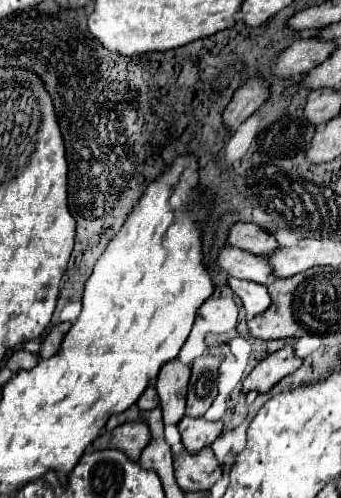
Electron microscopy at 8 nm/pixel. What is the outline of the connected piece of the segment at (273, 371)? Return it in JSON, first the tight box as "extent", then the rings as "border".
{"extent":[242,347,302,393],"border":[[[282,347],[280,351],[268,355],[266,359],[262,359],[252,371],[250,375],[244,379],[242,385],[242,393],[250,393],[250,391],[258,391],[258,393],[268,393],[282,377],[294,373],[300,367],[302,359],[298,359],[292,353],[292,347]]]}

